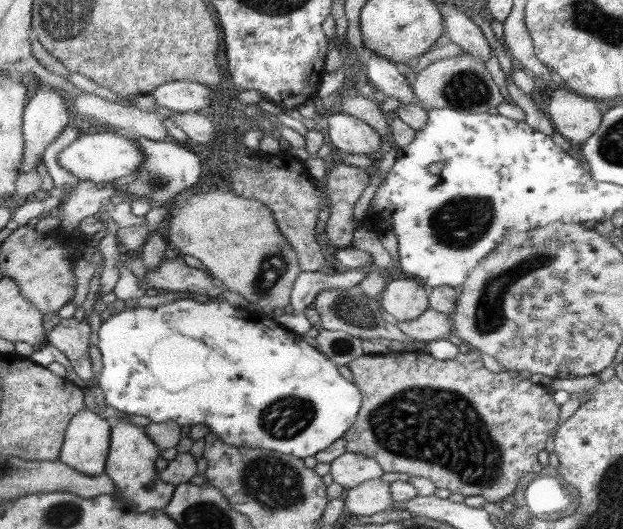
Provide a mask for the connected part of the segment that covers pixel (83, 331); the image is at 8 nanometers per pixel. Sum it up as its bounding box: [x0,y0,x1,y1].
[46,319,95,382]

